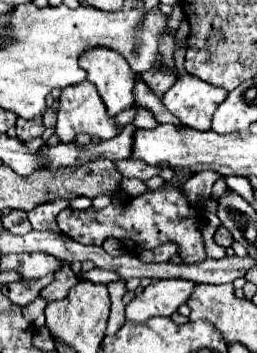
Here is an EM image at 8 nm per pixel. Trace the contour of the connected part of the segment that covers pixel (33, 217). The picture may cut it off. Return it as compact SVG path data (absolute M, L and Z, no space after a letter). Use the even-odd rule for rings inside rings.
M53 200L53 202L45 202L45 204L37 206L37 208L33 208L29 212L29 222L31 222L33 230L53 230L53 232L59 232L55 218L67 206L69 206L67 200Z

